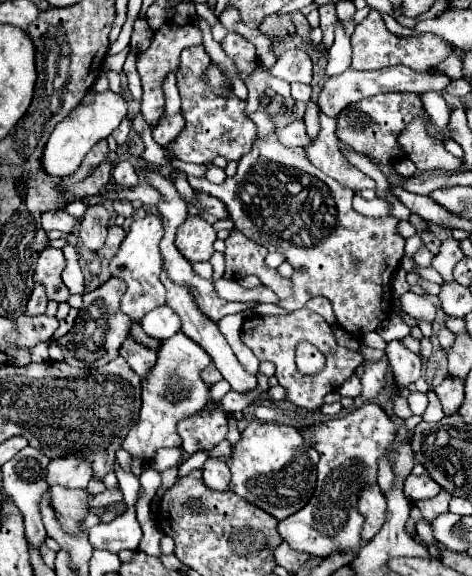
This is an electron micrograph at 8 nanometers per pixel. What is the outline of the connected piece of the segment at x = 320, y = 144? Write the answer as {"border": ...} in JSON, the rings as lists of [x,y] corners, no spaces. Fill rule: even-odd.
{"border":[[[320,113],[320,123],[322,123],[322,131],[318,135],[318,139],[304,147],[308,161],[318,167],[320,171],[324,171],[326,175],[330,175],[332,179],[336,179],[340,185],[350,187],[352,191],[362,191],[364,189],[376,189],[376,181],[368,175],[358,171],[354,165],[348,165],[342,155],[340,149],[336,145],[336,119],[326,117]]]}

